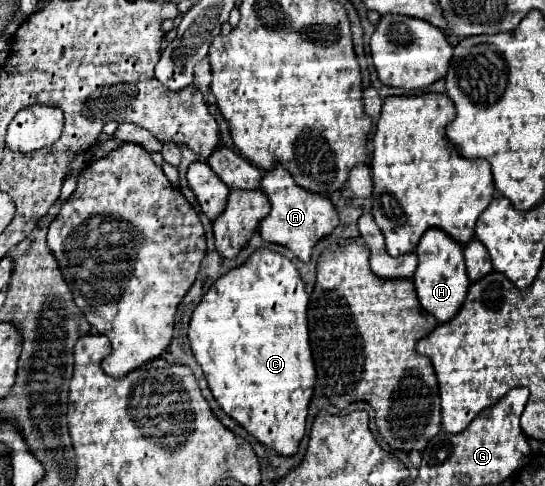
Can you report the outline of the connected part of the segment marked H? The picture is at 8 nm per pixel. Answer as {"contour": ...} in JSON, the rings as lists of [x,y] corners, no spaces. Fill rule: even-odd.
{"contour":[[[431,228],[429,232],[425,232],[425,236],[421,238],[415,252],[419,256],[419,266],[417,266],[417,272],[413,276],[413,282],[417,288],[419,302],[421,302],[425,312],[429,312],[437,318],[439,324],[445,324],[447,320],[457,316],[459,308],[465,302],[467,290],[471,286],[471,282],[467,278],[467,270],[465,270],[463,246],[457,244],[451,236],[443,234],[441,230]]]}

